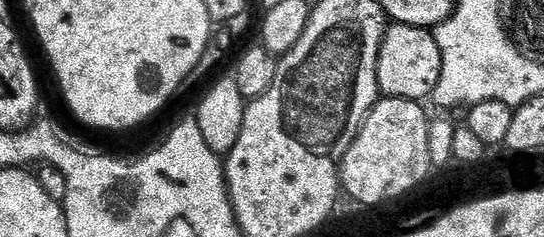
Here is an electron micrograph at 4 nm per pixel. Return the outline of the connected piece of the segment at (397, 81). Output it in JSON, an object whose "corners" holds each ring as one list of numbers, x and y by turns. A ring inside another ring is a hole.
{"corners":[[390,24,385,30,376,59,377,87,384,96,419,102,432,98,441,78,441,52,437,38,430,30]]}

